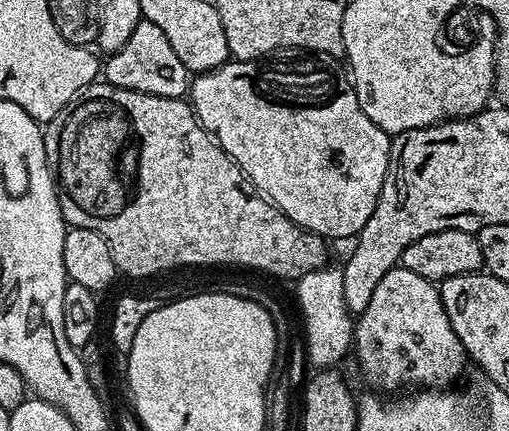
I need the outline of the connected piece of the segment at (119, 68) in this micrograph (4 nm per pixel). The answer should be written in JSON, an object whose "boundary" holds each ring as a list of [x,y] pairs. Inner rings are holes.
{"boundary":[[[142,18],[137,22],[137,26],[133,26],[129,42],[125,42],[121,50],[112,52],[106,57],[101,72],[108,84],[125,90],[137,90],[150,96],[183,98],[189,92],[187,67],[183,65],[181,58],[177,58],[173,46],[169,46],[169,38],[165,38],[165,33],[157,26],[153,26],[153,22]]]}

